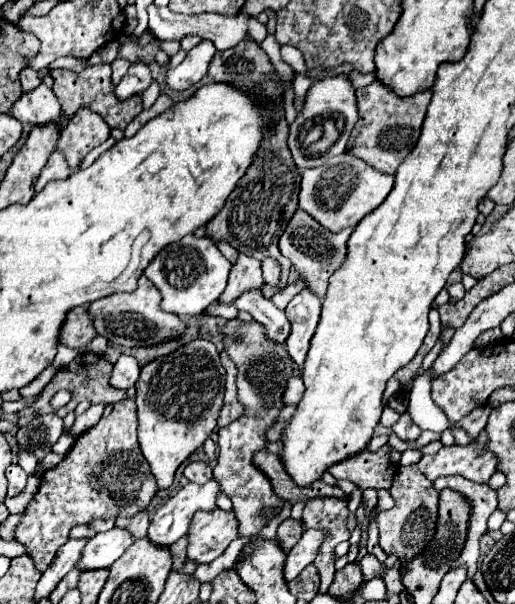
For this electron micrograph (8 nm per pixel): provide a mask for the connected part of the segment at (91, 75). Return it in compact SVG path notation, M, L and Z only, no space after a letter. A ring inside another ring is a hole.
M96 64L96 66L88 66L82 72L70 72L70 70L54 70L52 72L54 78L54 86L52 92L56 94L60 106L62 106L62 118L72 120L72 116L80 110L80 108L88 108L92 112L100 112L100 116L108 122L110 128L120 128L124 130L134 116L138 116L142 112L142 98L130 96L128 100L118 100L114 94L114 86L112 86L112 68L110 64Z

